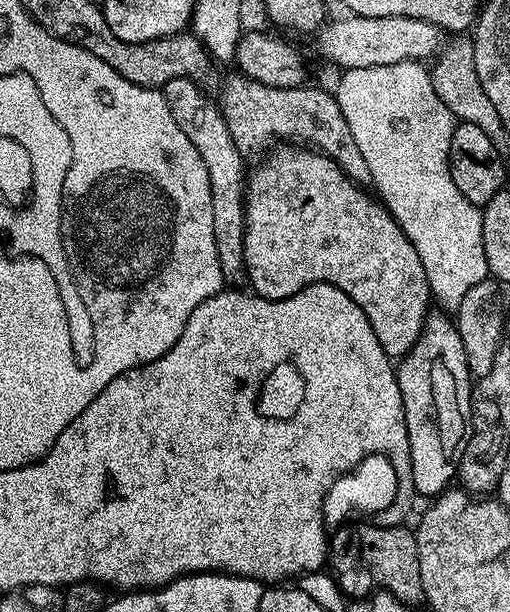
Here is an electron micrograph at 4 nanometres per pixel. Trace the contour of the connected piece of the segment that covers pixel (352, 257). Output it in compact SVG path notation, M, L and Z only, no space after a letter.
M297 143L282 144L269 159L262 160L257 170L250 172L247 177L247 184L244 186L245 194L245 238L243 247L245 248L245 275L252 292L259 297L266 297L268 301L278 301L287 299L299 291L303 291L309 285L334 285L339 287L349 298L361 308L363 315L371 323L371 331L375 331L375 339L379 339L379 347L390 359L400 359L409 353L419 339L419 335L425 326L425 318L431 312L431 294L427 283L427 271L423 271L423 262L419 259L419 251L411 247L411 239L399 227L399 223L391 216L388 209L381 204L376 196L364 193L362 186L356 181L352 181L341 168L327 156L313 147L302 147Z

